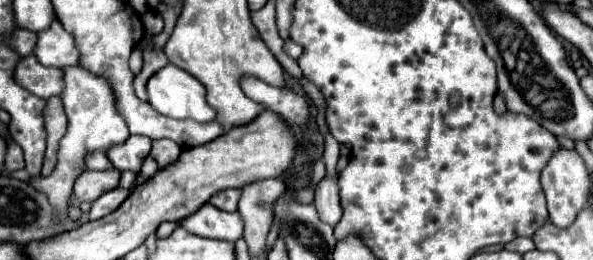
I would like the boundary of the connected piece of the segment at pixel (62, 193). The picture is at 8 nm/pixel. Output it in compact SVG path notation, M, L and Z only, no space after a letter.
M65 67L65 93L61 93L65 113L69 119L69 129L67 135L61 139L59 147L59 161L55 171L49 177L35 177L29 179L29 185L33 189L39 189L39 193L45 193L49 203L53 205L57 213L57 221L65 221L67 211L69 211L69 197L73 191L75 179L87 171L85 165L85 155L89 151L107 151L109 147L121 145L129 139L129 129L123 117L119 117L115 109L115 95L111 91L111 85L107 79L97 77L81 67Z

